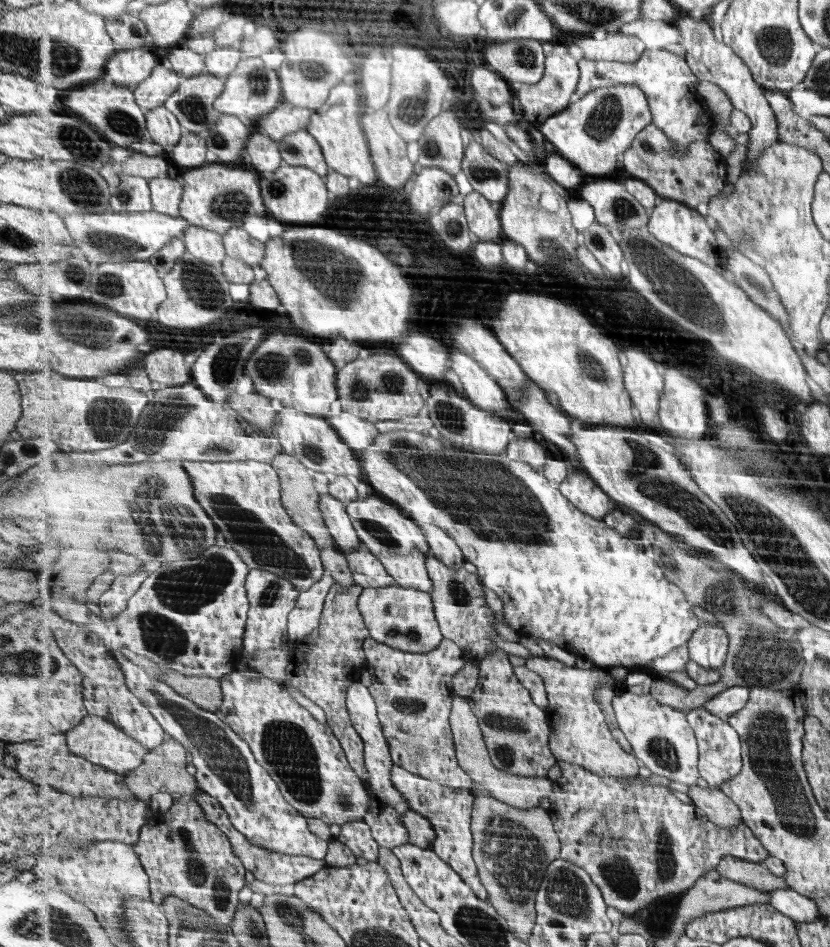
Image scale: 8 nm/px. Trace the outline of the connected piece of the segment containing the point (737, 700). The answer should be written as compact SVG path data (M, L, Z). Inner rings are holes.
M733 686L714 696L704 707L713 716L729 722L731 716L745 708L751 694L751 687Z

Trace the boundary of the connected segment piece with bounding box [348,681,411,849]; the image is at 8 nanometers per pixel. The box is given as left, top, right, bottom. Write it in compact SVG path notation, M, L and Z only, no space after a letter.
M359 681L349 686L348 710L352 717L353 726L364 741L365 765L369 771L369 780L365 786L369 789L371 808L369 808L369 814L364 820L371 827L372 835L381 847L394 849L409 843L409 828L405 828L405 822L401 820L401 817L411 808L405 802L405 796L393 784L393 767L396 766L396 762L393 760L392 749L389 747L384 726L378 716L376 697L372 695L369 687L363 686Z

